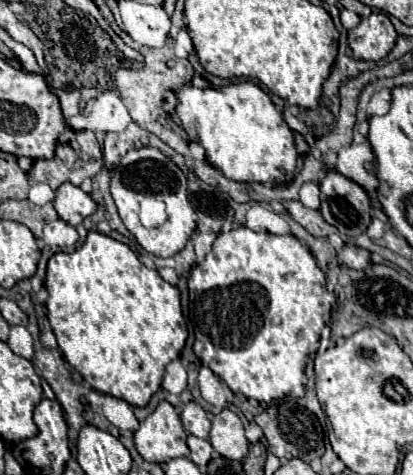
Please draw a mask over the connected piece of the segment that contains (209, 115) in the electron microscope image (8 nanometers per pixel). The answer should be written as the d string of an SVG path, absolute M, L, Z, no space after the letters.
M250 81L208 89L184 85L176 91L176 99L180 125L192 141L198 141L204 147L206 161L224 177L240 183L268 183L296 171L298 151L292 131L258 85Z

